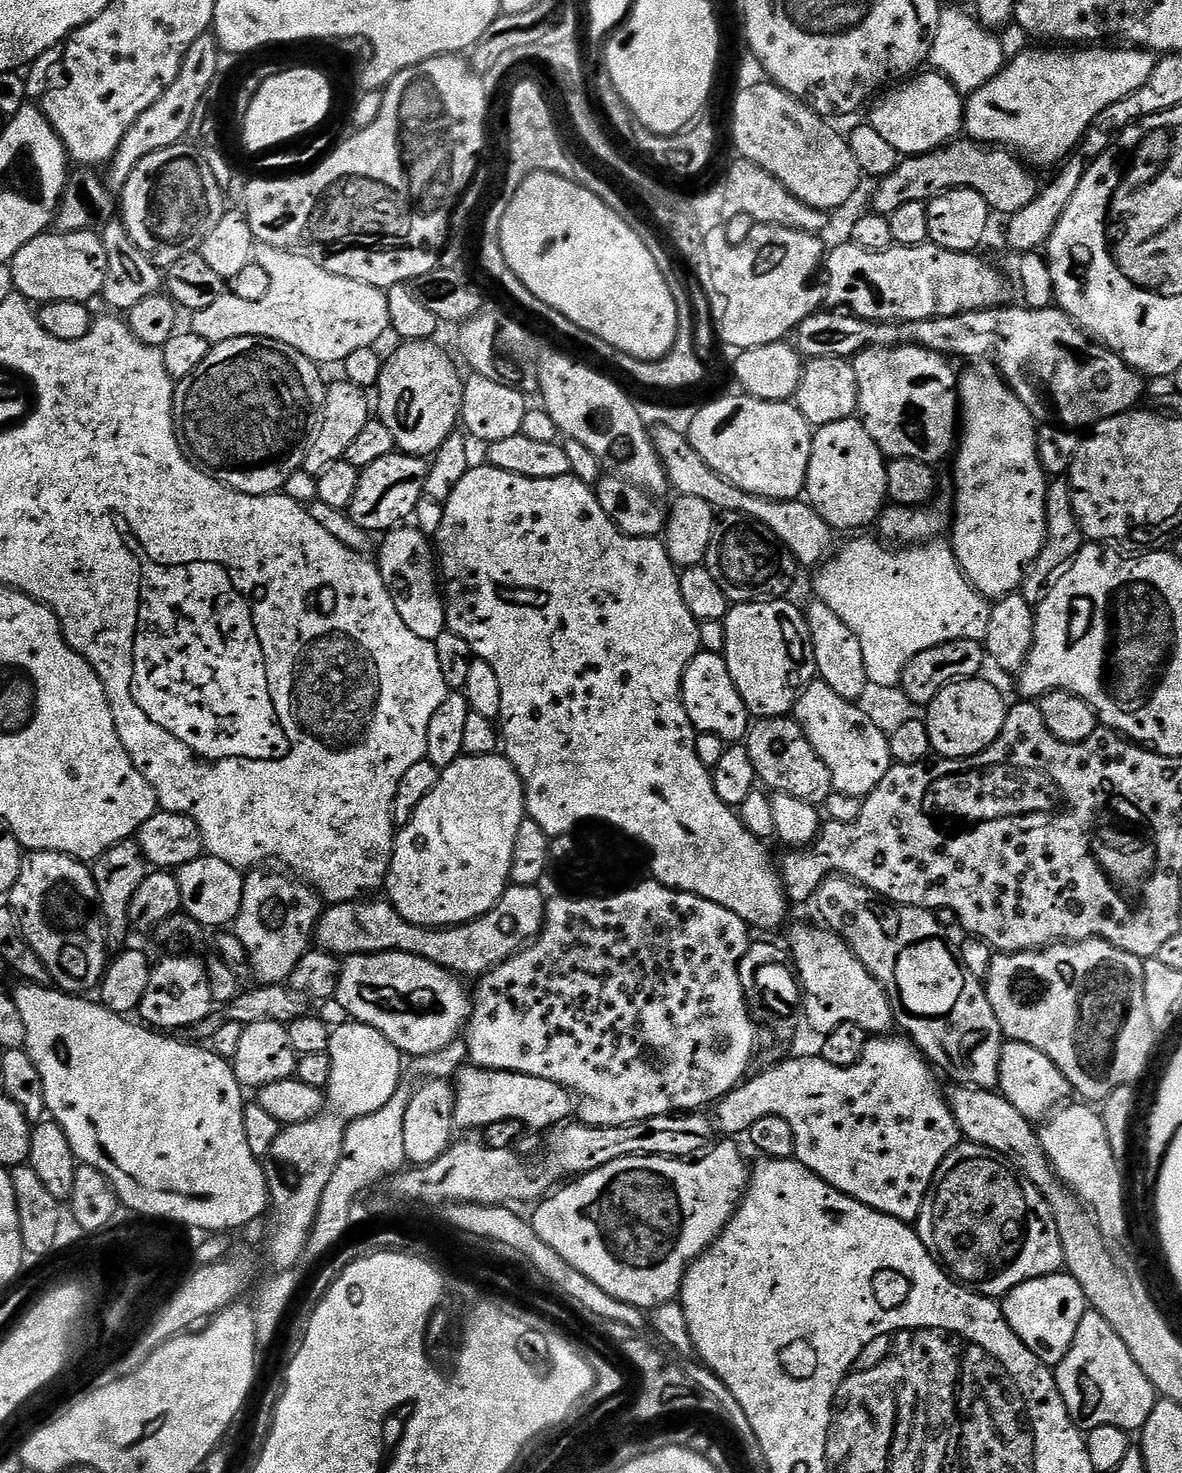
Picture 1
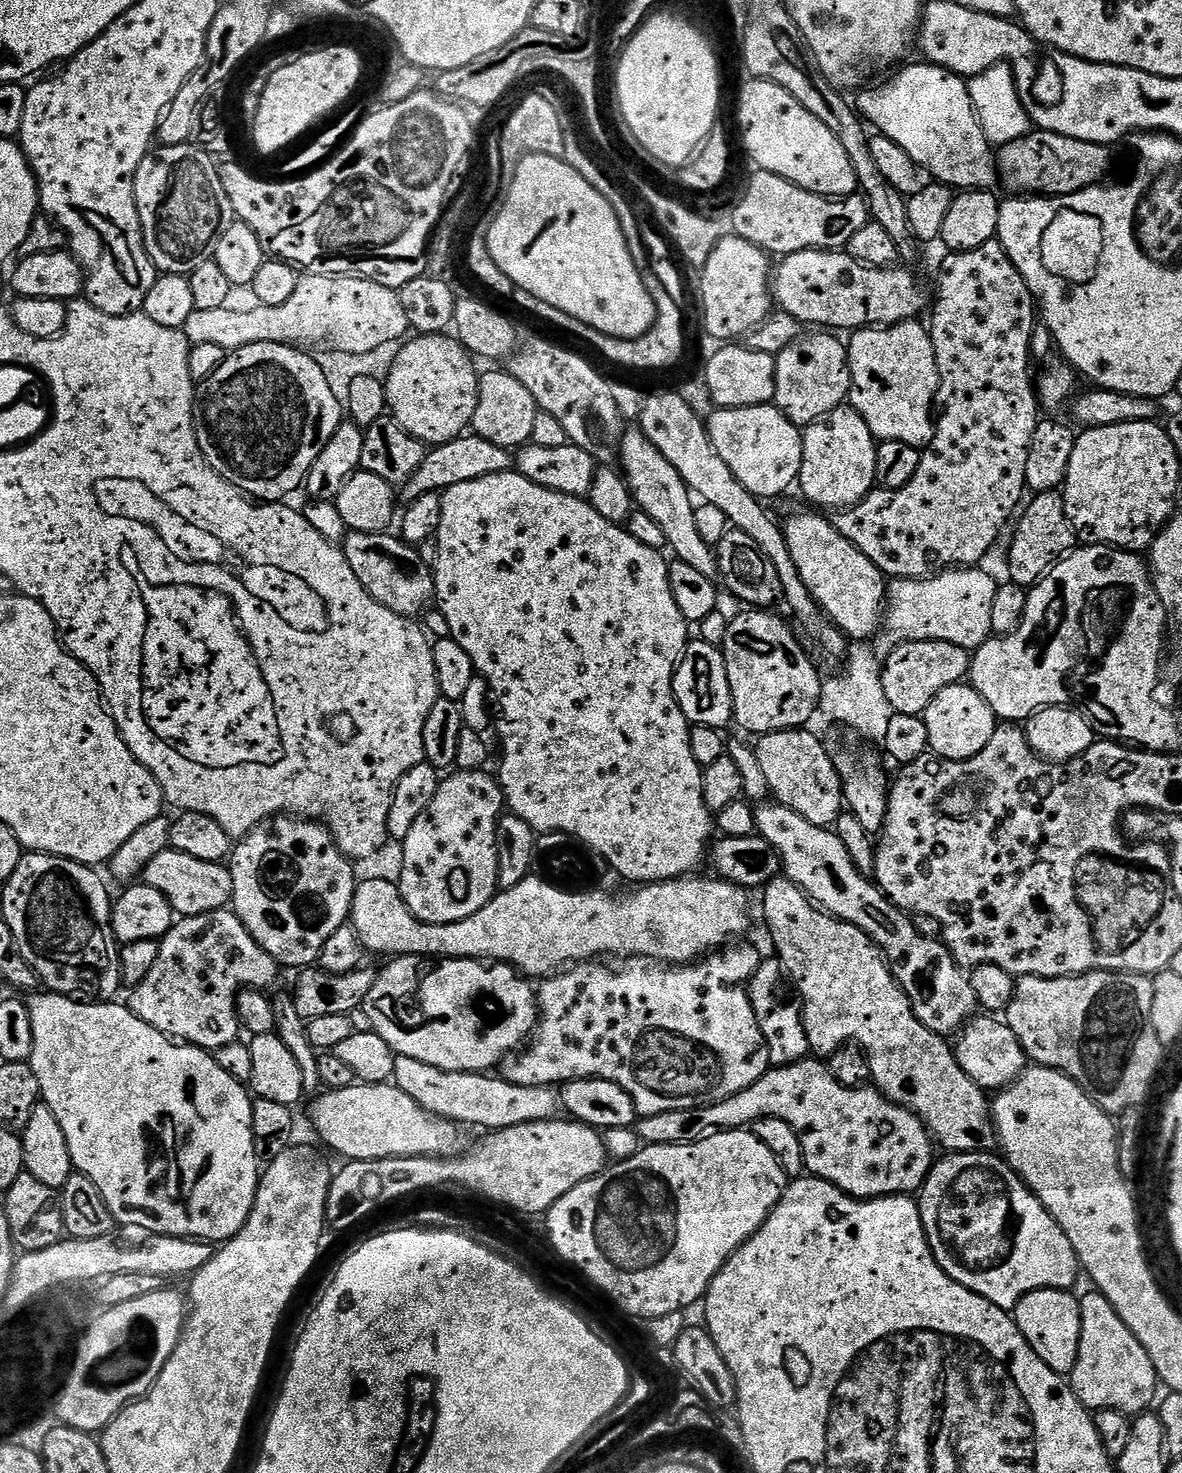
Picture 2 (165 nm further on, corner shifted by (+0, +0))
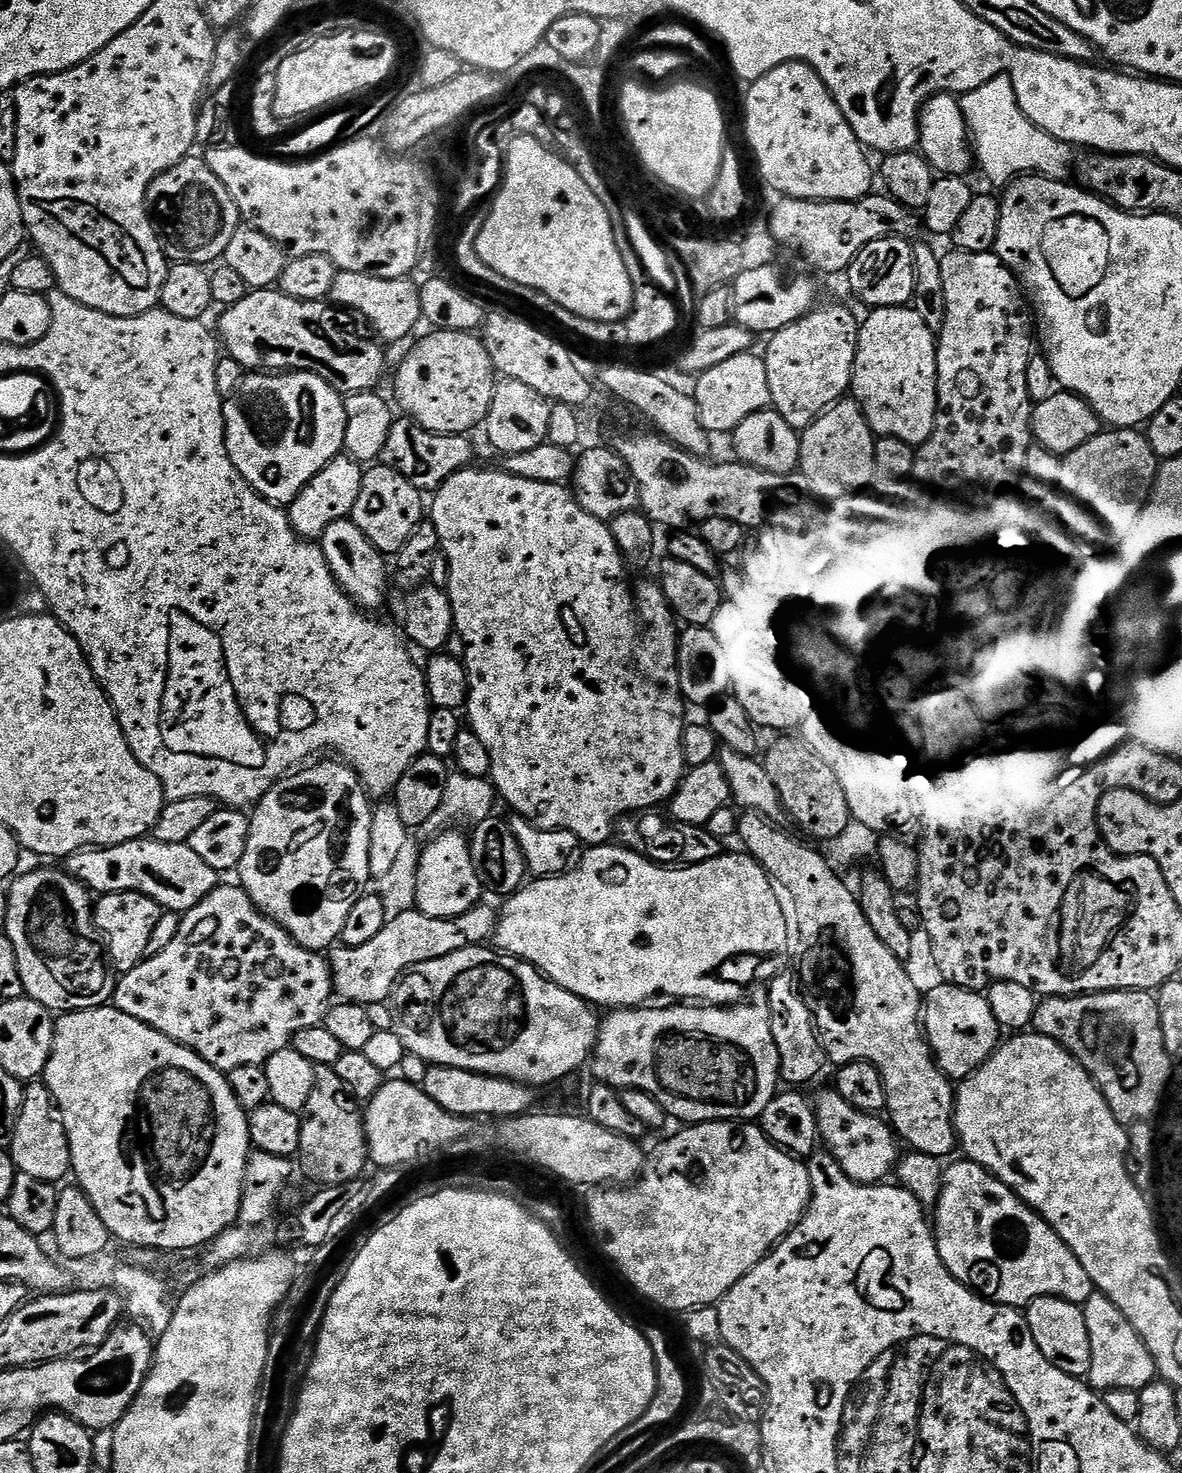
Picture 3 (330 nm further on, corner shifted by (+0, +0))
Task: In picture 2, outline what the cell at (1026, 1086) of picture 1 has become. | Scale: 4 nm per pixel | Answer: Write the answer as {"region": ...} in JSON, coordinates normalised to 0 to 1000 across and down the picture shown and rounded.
{"region":[[[826,688],[812,699],[807,706],[809,720],[828,739],[849,740],[858,735],[871,724],[870,716],[861,707],[858,699],[849,692],[839,688]]]}

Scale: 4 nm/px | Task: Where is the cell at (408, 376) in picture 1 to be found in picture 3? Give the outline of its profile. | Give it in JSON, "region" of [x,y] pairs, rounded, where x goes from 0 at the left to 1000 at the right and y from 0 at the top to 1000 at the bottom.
{"region":[[[371,224],[363,225],[363,228],[359,228],[349,236],[349,240],[343,243],[338,247],[338,251],[335,253],[335,272],[334,274],[339,274],[342,276],[341,282],[344,284],[350,285],[352,287],[356,288],[360,292],[365,293],[373,293],[374,295],[384,295],[388,296],[390,295],[398,294],[398,291],[405,291],[409,287],[409,284],[413,283],[415,278],[415,273],[416,272],[416,264],[418,263],[418,251],[415,246],[415,240],[411,238],[409,230],[405,227],[398,225],[373,225]]]}

